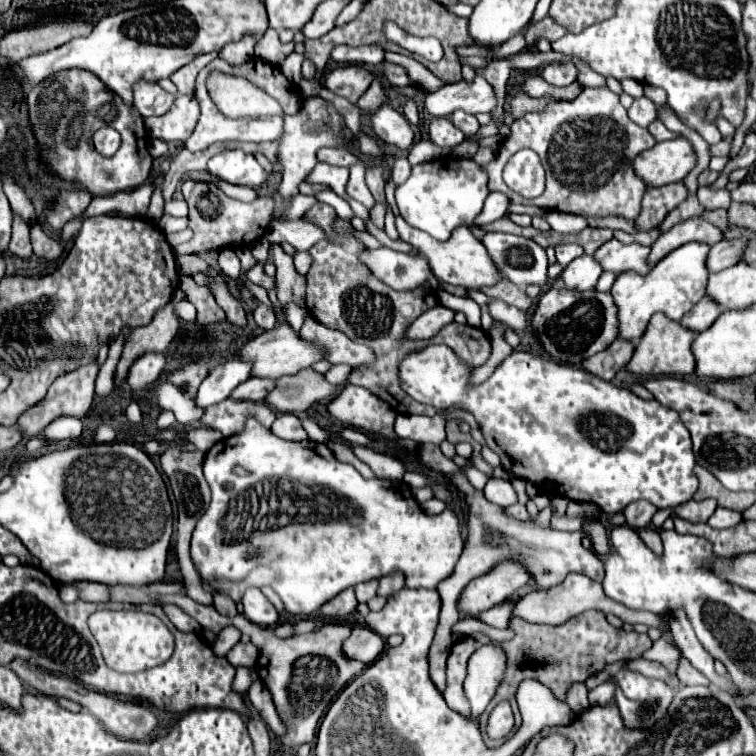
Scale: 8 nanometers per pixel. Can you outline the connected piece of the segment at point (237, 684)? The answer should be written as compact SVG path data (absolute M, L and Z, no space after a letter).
M238 668L236 678L234 678L234 682L232 682L234 692L238 692L238 694L246 694L246 692L248 692L248 688L250 688L250 684L252 684L250 668Z

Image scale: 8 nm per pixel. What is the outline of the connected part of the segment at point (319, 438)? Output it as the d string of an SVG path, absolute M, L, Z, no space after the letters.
M306 420L304 422L304 430L308 432L308 436L310 436L310 440L314 440L314 442L322 442L322 444L326 444L328 442L328 432L324 432L316 422L312 422L312 420Z

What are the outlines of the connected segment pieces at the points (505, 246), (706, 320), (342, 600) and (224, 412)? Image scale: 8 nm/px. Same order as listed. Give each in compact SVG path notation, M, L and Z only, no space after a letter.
M486 232L480 242L486 246L496 268L516 286L544 286L548 282L546 250L530 238L506 232Z
M702 298L698 302L698 306L694 306L690 312L684 314L684 318L680 320L680 324L688 330L692 330L694 334L704 332L716 318L720 316L718 306L714 306L714 302L710 302L710 298Z
M346 588L344 592L340 592L338 596L334 596L332 600L328 600L324 606L320 606L320 614L322 616L348 616L356 610L358 600L354 598L354 588Z
M224 400L220 404L206 408L200 422L214 428L214 430L220 430L226 438L230 438L230 436L240 434L244 430L244 424L248 418L256 418L262 426L270 428L272 422L276 420L276 414L264 402Z

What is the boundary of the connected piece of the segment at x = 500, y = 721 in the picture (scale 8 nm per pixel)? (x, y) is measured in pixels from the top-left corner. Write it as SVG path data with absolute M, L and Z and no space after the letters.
M502 701L490 714L488 734L490 734L490 738L504 738L510 734L512 726L514 726L514 715L510 702Z

